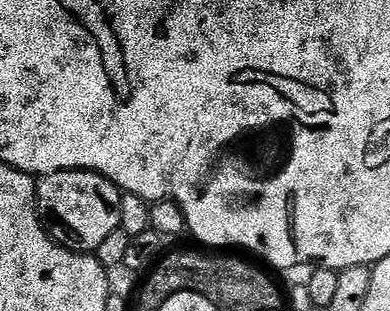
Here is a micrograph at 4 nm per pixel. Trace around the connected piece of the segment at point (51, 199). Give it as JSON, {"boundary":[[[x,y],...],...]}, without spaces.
{"boundary":[[[73,170],[39,177],[36,186],[39,211],[58,244],[73,252],[92,254],[102,241],[120,227],[124,196],[116,185],[99,172]]]}

